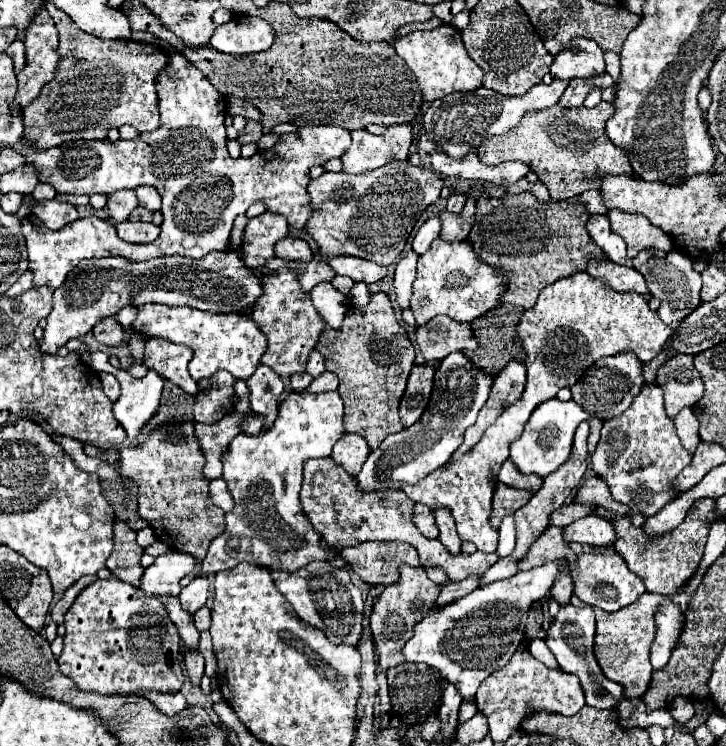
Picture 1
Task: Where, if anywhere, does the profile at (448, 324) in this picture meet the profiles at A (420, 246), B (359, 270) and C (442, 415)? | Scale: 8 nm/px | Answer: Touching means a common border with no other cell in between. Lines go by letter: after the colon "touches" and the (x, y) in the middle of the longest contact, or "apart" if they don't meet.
A: apart
B: apart
C: touches (450, 353)

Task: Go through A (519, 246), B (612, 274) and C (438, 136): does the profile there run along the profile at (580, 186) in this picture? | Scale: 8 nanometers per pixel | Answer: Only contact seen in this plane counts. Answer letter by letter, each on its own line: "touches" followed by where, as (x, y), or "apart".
A: touches (565, 199)
B: apart
C: touches (517, 124)

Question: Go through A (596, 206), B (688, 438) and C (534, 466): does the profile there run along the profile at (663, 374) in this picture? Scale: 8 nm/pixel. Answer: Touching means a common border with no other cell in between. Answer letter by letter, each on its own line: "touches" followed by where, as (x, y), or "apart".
A: apart
B: touches (679, 411)
C: apart

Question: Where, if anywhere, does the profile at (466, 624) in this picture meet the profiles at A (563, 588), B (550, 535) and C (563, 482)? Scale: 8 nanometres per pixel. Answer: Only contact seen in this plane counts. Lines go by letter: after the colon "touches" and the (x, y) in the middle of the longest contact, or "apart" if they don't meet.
A: touches (554, 581)
B: touches (541, 564)
C: touches (500, 579)

